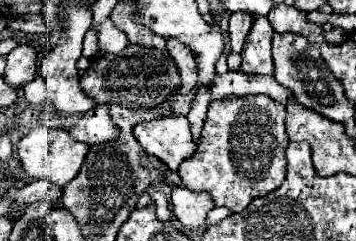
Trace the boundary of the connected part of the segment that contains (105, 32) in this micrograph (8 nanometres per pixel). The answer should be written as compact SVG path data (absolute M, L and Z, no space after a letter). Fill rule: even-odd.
M108 19L100 25L98 31L98 45L102 51L108 53L120 53L126 47L126 35L114 27L114 23Z

